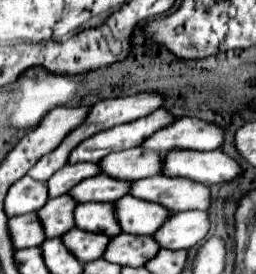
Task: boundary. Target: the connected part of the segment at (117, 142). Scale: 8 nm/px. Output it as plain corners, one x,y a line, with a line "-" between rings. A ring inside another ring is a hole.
158,109
156,113
152,113
148,117
142,117
138,121
132,121
132,123
126,123
126,125
118,125
114,129
96,133
94,137
82,141
82,145
78,145
70,153
70,163
78,163
78,161
98,163
108,153
138,147
138,145
142,145
142,141
146,137
154,135
158,129
164,129
174,119
176,117
168,109

